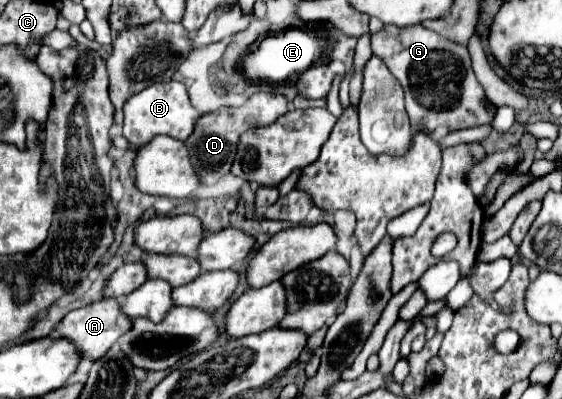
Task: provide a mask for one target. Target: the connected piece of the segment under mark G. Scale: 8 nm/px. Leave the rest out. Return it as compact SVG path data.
M385 24L381 32L371 34L371 50L403 86L405 106L415 128L423 128L425 132L433 132L439 126L459 130L493 120L495 112L487 108L489 100L473 74L471 56L463 46L437 36L421 24L403 28Z

